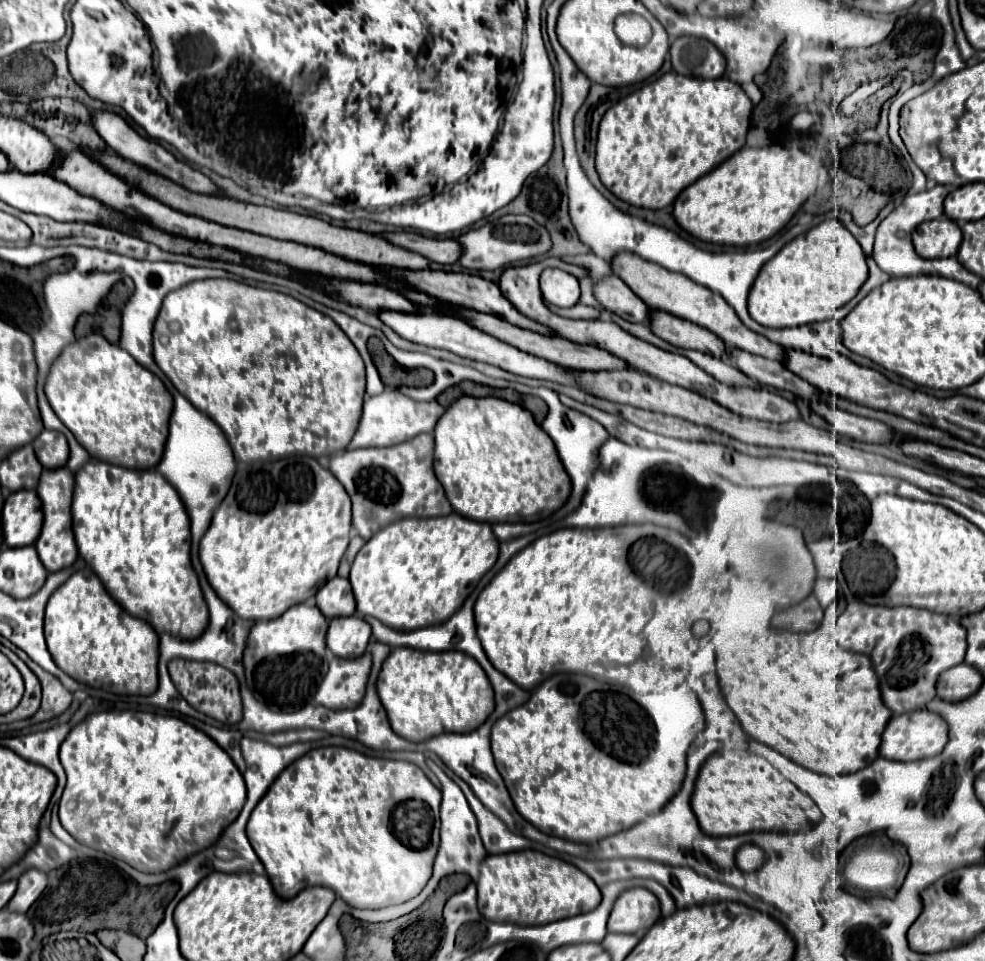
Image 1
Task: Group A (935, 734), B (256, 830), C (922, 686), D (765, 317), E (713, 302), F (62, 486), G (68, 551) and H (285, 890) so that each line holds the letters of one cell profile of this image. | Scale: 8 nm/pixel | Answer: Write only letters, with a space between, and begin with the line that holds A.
A
B H
C
D
E
F G

